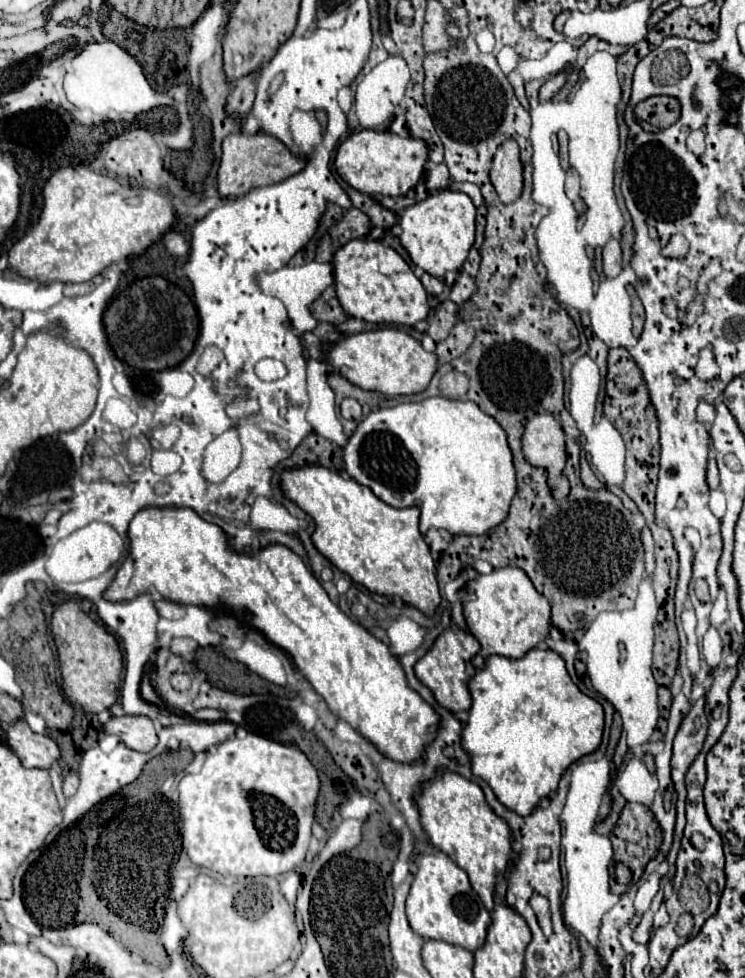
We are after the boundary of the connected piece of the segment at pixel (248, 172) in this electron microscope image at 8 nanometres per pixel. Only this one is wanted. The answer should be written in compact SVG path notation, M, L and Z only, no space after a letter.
M233 133L223 139L221 151L223 151L221 165L217 171L217 191L221 197L241 197L253 187L279 183L279 181L291 177L293 173L301 171L305 165L303 157L291 155L283 147L281 141L277 141L271 135L263 135L263 133L255 133L249 137L241 135L241 133Z

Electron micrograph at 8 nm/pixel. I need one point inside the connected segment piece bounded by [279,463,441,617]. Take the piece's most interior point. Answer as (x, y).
(379, 546)

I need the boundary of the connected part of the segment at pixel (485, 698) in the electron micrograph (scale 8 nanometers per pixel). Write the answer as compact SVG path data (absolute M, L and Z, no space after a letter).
M531 649L523 659L491 655L485 659L485 667L477 669L469 679L469 693L471 707L463 725L461 747L471 759L471 771L491 785L501 805L519 815L529 815L539 799L557 789L563 769L575 759L593 753L601 743L603 707L577 689L565 671L565 661L551 649Z

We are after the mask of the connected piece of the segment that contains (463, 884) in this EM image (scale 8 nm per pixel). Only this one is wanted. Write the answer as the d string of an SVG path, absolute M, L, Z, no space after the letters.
M419 853L415 857L417 873L407 895L405 913L411 929L423 939L441 939L469 951L475 951L485 943L491 915L473 891L467 873L459 869L445 853Z

